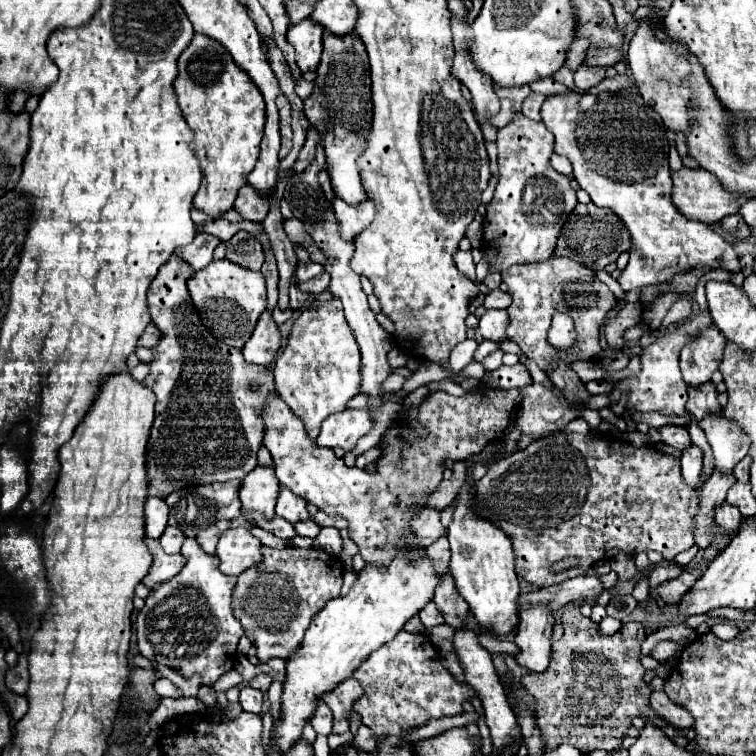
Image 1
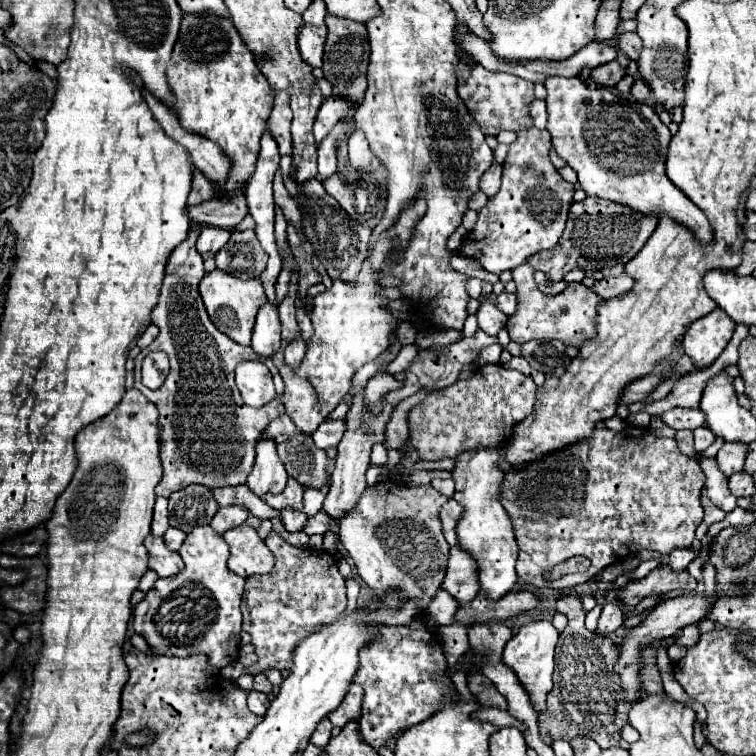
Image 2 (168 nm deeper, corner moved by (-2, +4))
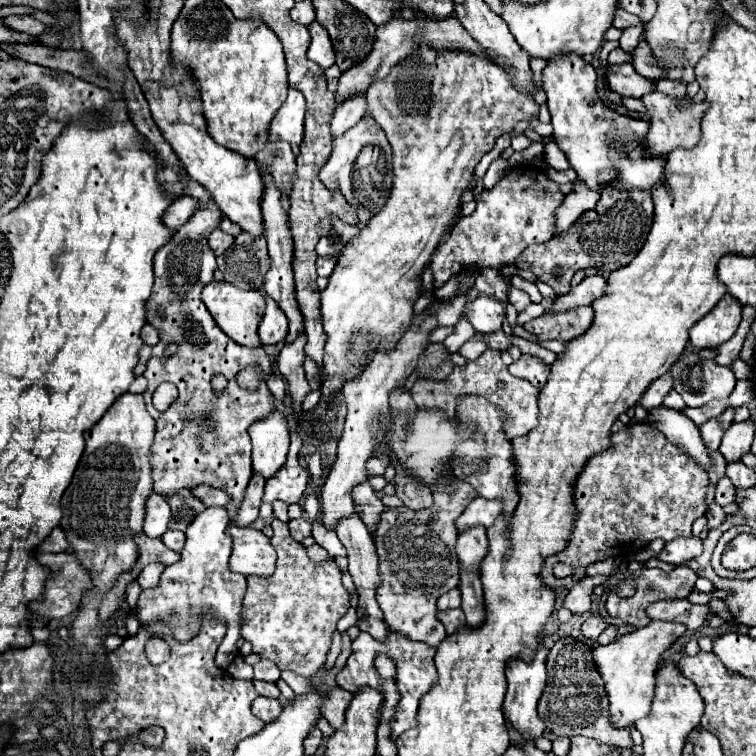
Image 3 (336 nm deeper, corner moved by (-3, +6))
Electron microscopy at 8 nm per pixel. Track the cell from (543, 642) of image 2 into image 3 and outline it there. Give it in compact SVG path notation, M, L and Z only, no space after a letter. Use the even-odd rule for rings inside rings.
M540 644L534 662L526 664L522 660L512 660L508 664L508 670L506 670L508 690L506 690L506 696L504 696L504 702L502 702L502 712L504 712L506 722L528 742L534 742L544 732L544 722L540 720L540 716L536 712L536 704L538 704L542 690L546 686L546 660L544 660L546 654L548 654L548 648L544 644Z

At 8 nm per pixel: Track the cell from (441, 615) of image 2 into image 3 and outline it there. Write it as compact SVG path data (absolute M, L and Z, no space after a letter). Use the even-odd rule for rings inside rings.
M458 588L446 592L438 600L438 610L450 610L450 608L460 608L460 590Z

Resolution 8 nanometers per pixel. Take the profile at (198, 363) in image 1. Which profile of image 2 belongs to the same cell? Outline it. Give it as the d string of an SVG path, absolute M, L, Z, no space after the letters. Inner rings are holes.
M191 228L187 240L181 242L167 260L159 302L151 310L151 322L159 328L159 336L151 346L139 352L133 370L135 388L141 390L159 410L163 480L157 484L155 494L165 498L189 484L205 484L211 488L245 484L255 462L257 440L261 438L267 424L285 412L281 402L283 380L271 358L263 358L263 364L271 370L277 396L261 408L251 408L241 400L233 370L239 362L259 362L259 356L251 348L245 348L219 332L205 312L197 288L205 276L203 258L195 250L195 238L199 236L199 230L201 228ZM155 350L163 350L169 356L171 370L159 390L149 390L141 382L141 362L149 352Z

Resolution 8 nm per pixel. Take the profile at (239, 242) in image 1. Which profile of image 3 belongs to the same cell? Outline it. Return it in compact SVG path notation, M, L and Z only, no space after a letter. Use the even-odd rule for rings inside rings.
M240 232L228 248L218 258L218 268L228 274L226 282L242 290L260 290L264 286L264 276L270 268L270 256L266 250L264 238L252 238L246 232Z

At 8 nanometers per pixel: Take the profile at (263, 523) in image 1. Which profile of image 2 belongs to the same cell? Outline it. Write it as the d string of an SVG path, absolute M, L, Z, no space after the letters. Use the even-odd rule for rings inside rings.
M247 486L215 488L213 494L215 494L215 500L219 502L219 506L243 506L245 510L249 510L253 516L257 516L261 520L279 518L279 512L271 510L271 506L267 506L259 496L255 496L251 490L247 490Z

